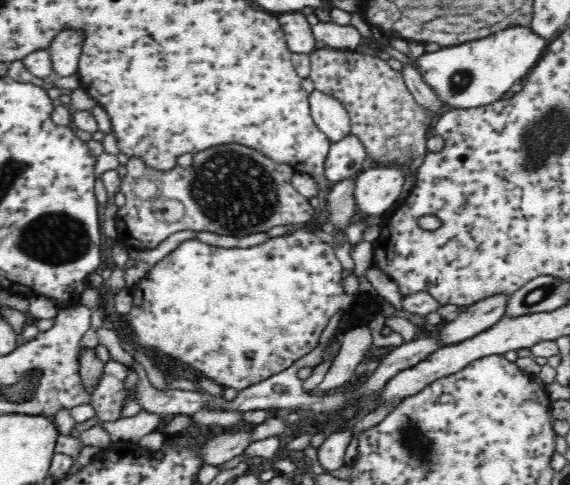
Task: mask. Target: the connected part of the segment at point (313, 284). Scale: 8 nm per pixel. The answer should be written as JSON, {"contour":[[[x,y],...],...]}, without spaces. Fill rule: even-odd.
{"contour":[[[302,228],[283,237],[274,237],[272,240],[268,240],[266,244],[246,248],[246,250],[242,250],[242,248],[220,248],[219,246],[204,244],[202,241],[186,240],[170,255],[154,264],[146,277],[130,290],[135,301],[135,306],[127,318],[128,322],[134,327],[135,343],[132,345],[140,350],[154,349],[168,354],[175,359],[188,363],[194,369],[202,371],[208,378],[224,388],[232,387],[242,390],[258,384],[258,382],[262,382],[278,372],[282,372],[282,370],[291,366],[295,360],[308,354],[308,352],[312,352],[312,349],[316,348],[318,344],[322,330],[326,328],[330,319],[334,318],[334,314],[339,310],[350,311],[354,308],[359,300],[359,294],[347,294],[344,290],[343,280],[344,266],[336,257],[334,249],[314,233],[308,233]]]}

